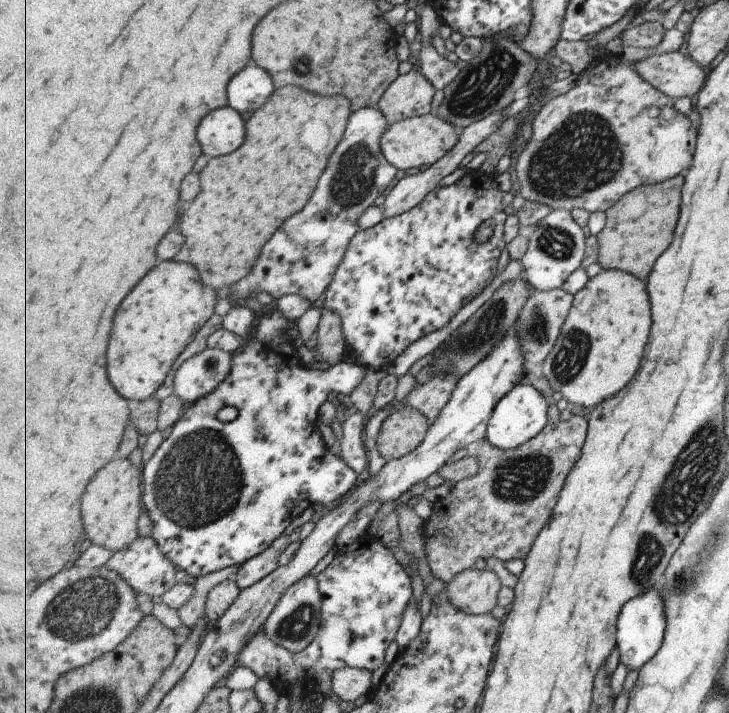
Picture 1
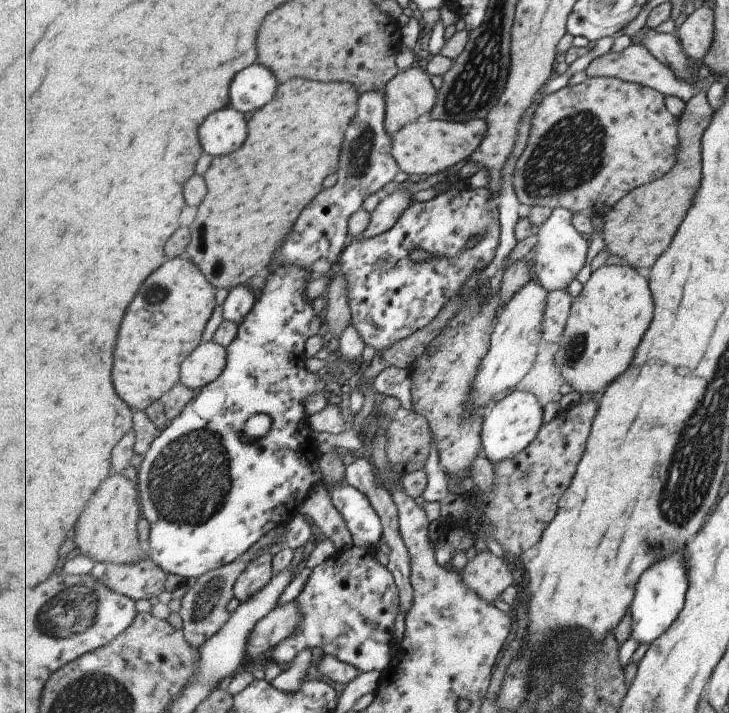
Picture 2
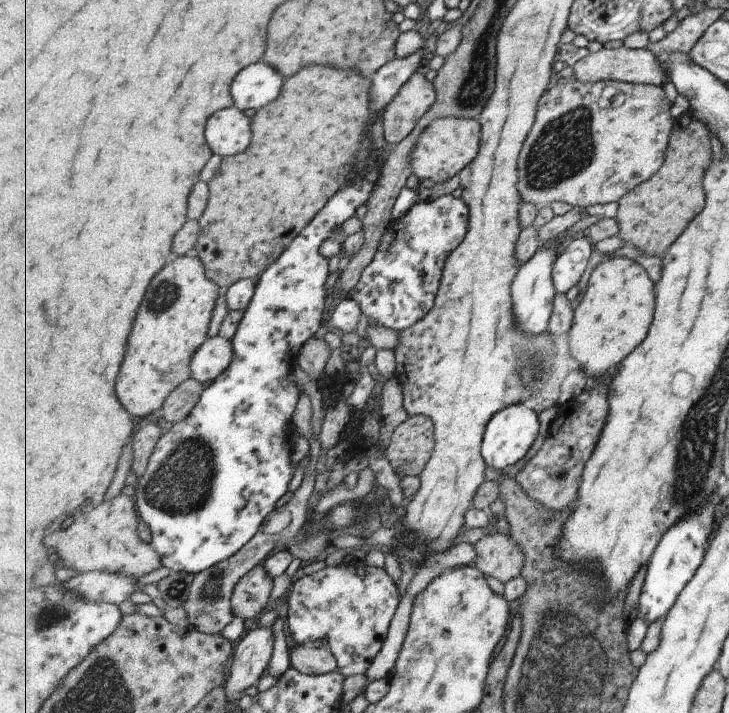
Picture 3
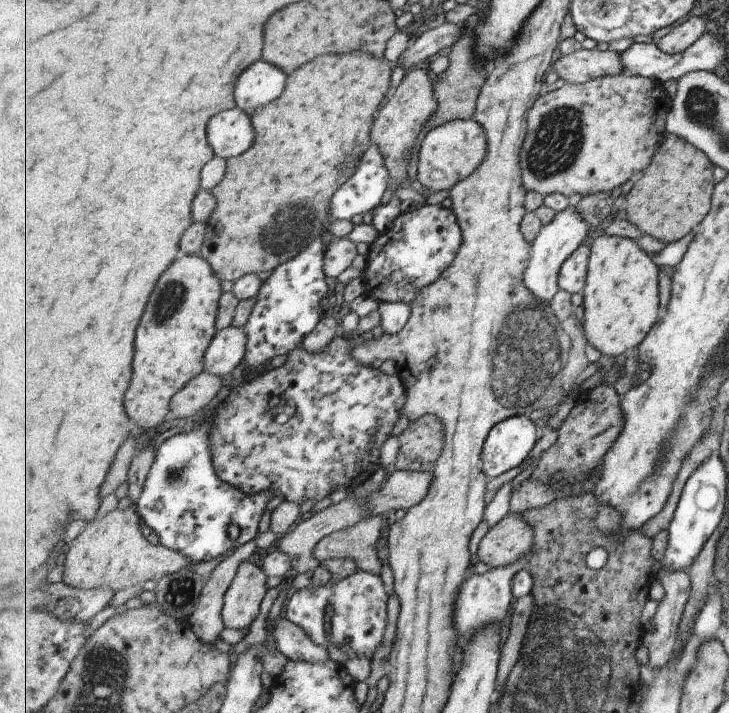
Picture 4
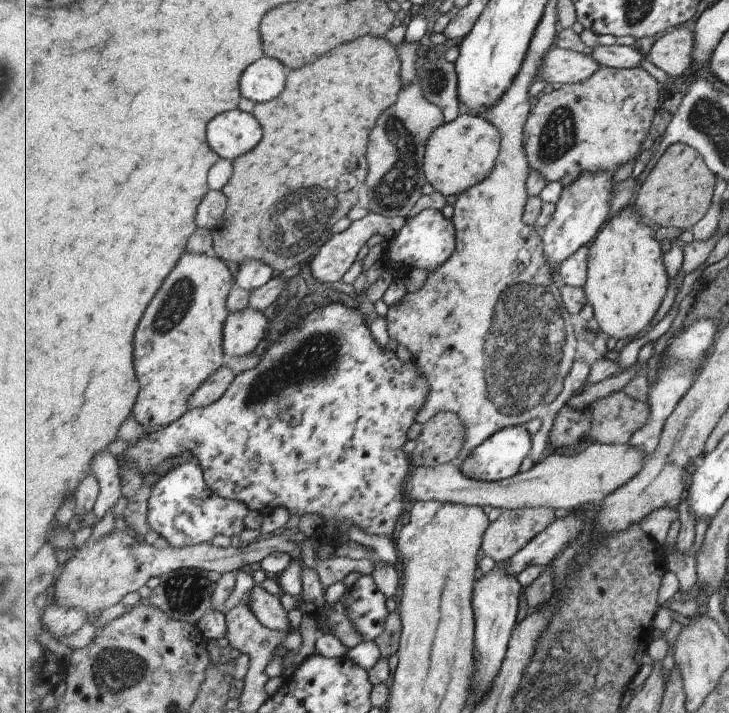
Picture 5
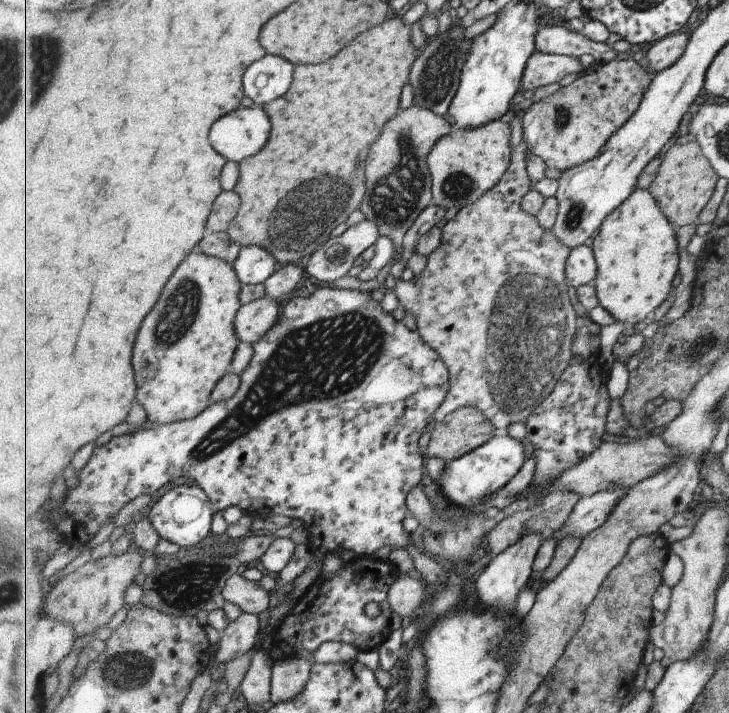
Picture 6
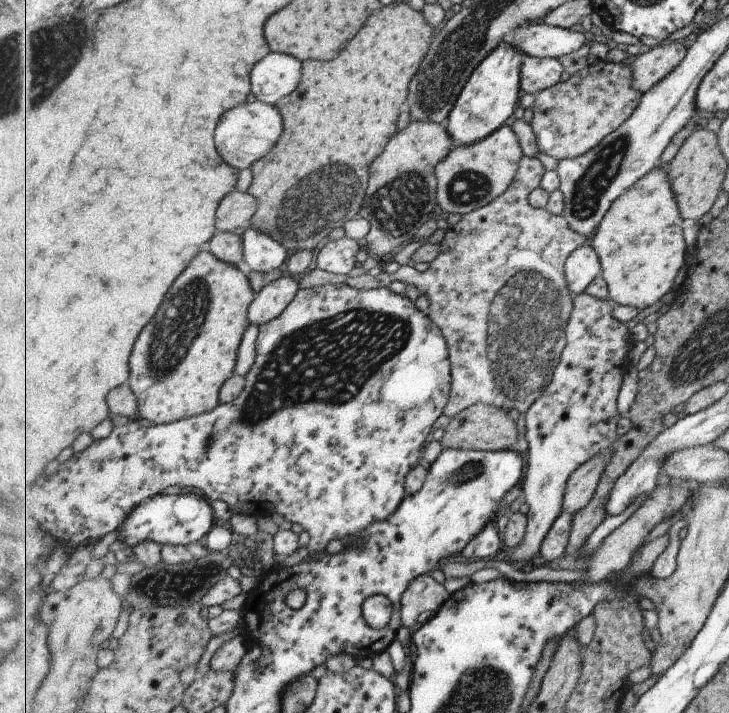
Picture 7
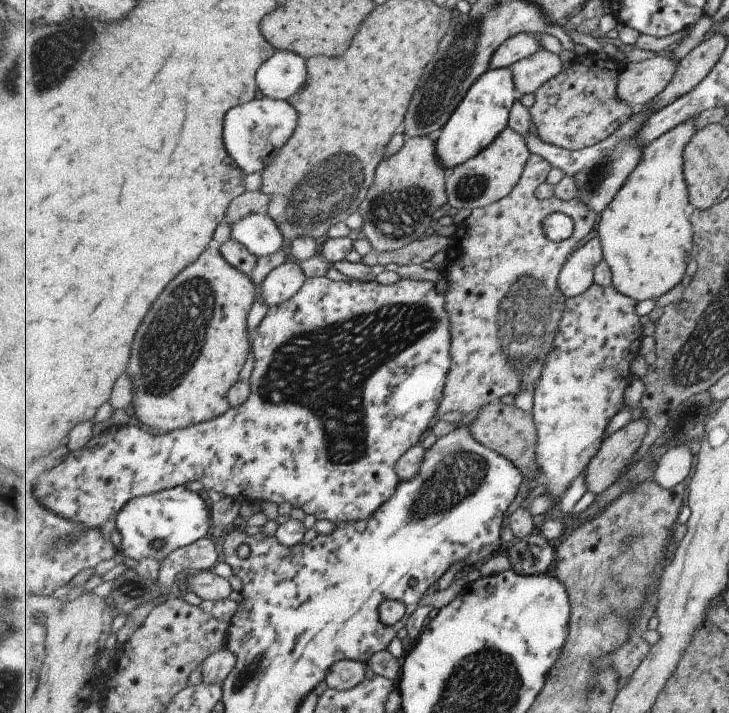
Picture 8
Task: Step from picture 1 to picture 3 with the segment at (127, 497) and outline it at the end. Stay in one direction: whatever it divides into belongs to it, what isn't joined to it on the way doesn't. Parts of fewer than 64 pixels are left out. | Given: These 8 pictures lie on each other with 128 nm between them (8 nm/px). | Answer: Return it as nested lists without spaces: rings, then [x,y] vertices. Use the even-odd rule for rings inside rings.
[[[121,494],[75,519],[68,530],[56,531],[54,557],[79,575],[89,571],[107,571],[138,579],[159,570],[164,564],[162,556],[152,543],[143,542],[137,532],[140,522],[135,514],[137,507],[131,498],[123,498]]]

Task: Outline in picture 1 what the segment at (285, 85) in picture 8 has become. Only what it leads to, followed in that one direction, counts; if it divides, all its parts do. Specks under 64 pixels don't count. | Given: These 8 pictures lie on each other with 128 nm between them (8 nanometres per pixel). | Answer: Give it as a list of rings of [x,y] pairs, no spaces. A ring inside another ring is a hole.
[[[251,64],[235,80],[231,80],[229,96],[231,96],[231,106],[237,112],[255,112],[263,104],[269,102],[269,98],[275,92],[273,78],[269,76],[267,70]]]

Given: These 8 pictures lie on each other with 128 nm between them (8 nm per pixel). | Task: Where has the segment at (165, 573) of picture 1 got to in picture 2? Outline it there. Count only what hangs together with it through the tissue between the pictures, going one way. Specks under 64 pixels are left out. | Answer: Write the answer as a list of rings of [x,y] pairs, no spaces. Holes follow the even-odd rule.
[[[148,556],[147,560],[138,561],[137,563],[118,565],[115,563],[97,562],[94,569],[89,573],[100,583],[103,583],[115,593],[120,593],[130,597],[134,602],[139,600],[151,600],[157,598],[166,587],[165,571]]]

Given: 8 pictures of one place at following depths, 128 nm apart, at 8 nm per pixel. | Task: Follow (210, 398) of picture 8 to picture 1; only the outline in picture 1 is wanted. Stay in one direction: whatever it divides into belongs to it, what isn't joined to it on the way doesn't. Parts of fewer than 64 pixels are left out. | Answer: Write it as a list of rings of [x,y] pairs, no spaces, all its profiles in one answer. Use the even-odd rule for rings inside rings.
[[[169,260],[155,266],[145,276],[143,284],[139,284],[139,288],[135,288],[135,292],[127,296],[127,304],[119,308],[119,316],[115,318],[115,330],[119,332],[111,336],[111,348],[107,354],[111,364],[111,382],[115,384],[115,388],[119,388],[119,392],[123,392],[123,396],[127,396],[129,400],[141,402],[153,397],[163,386],[175,361],[184,354],[195,340],[196,334],[214,315],[215,304],[215,296],[202,281],[202,276],[194,264]]]

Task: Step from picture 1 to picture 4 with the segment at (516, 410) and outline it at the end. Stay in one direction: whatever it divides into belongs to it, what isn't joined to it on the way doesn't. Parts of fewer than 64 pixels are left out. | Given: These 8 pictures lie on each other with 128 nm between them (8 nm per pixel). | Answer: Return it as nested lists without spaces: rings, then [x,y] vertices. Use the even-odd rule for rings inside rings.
[[[527,415],[511,417],[499,423],[487,437],[482,452],[483,468],[487,476],[497,478],[511,468],[521,466],[535,448],[539,430]]]

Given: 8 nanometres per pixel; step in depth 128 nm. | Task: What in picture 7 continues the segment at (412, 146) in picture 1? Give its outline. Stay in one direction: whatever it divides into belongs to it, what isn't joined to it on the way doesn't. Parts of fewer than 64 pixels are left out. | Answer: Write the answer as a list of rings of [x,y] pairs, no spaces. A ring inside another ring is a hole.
[[[503,125],[493,135],[479,143],[452,149],[450,155],[438,164],[438,210],[465,214],[488,205],[501,196],[514,183],[524,148],[512,126]]]

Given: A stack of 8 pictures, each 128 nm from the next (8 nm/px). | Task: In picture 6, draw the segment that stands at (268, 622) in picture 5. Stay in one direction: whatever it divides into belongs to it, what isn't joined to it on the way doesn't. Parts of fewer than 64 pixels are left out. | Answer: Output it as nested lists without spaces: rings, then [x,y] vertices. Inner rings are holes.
[[[240,573],[227,581],[223,594],[227,601],[237,605],[244,613],[257,615],[267,608],[269,592],[264,592],[255,581],[247,580]]]

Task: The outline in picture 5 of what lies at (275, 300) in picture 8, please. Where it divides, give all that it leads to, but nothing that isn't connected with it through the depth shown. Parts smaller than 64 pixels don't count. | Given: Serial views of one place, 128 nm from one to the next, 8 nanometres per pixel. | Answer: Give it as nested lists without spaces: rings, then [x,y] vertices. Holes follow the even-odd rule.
[[[251,307],[231,313],[224,328],[226,359],[249,354],[261,344],[269,328],[269,318],[263,311]]]

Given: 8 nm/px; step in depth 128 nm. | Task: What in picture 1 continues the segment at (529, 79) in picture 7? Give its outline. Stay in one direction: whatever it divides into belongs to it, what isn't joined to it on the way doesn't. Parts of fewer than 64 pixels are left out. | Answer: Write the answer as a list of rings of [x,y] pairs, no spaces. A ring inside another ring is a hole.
[[[683,49],[648,56],[636,62],[638,73],[671,98],[688,96],[695,102],[709,72]]]

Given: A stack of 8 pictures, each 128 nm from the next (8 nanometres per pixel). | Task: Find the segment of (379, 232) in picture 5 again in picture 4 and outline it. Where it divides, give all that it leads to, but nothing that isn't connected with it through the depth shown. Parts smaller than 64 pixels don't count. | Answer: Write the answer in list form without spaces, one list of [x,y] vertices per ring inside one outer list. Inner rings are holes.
[[[330,238],[324,258],[324,271],[329,278],[337,278],[341,276],[353,262],[353,258],[357,258],[357,243],[353,240],[339,238]]]

